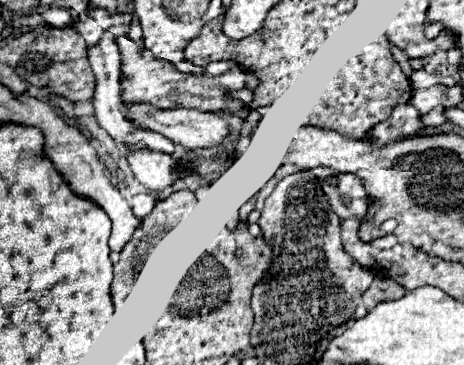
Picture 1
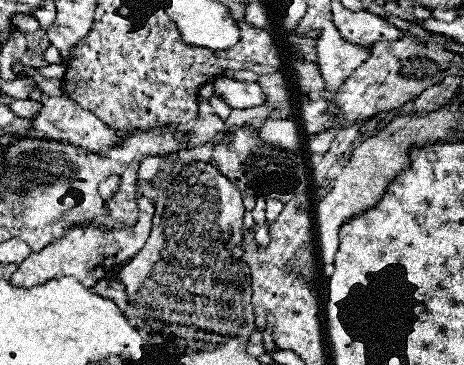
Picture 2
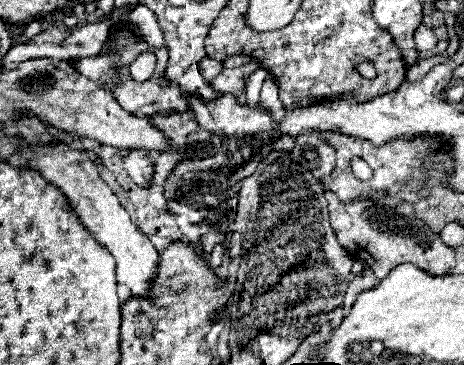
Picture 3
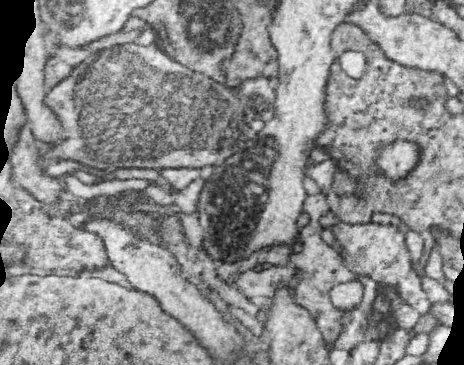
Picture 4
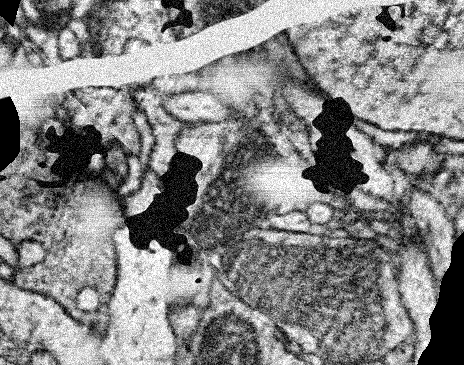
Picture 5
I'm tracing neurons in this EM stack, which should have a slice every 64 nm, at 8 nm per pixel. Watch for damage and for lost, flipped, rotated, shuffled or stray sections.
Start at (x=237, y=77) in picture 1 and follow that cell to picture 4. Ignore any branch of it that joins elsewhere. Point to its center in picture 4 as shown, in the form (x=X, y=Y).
(x=322, y=266)

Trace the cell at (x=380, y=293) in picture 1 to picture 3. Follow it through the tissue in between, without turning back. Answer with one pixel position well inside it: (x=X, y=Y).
(x=367, y=280)

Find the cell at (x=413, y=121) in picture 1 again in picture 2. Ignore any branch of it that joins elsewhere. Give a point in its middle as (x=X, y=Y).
(x=61, y=119)

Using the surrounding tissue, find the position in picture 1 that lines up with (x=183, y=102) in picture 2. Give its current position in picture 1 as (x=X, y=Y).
(x=269, y=90)

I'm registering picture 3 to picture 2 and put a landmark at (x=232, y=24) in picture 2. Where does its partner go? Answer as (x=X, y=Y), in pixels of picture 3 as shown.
(x=246, y=10)

